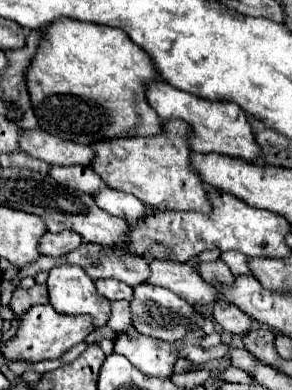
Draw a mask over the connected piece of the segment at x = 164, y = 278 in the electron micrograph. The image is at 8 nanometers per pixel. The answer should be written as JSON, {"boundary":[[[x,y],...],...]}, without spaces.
{"boundary":[[[152,259],[148,267],[150,275],[144,283],[166,287],[194,305],[212,303],[218,299],[216,287],[210,287],[210,283],[206,283],[200,275],[194,275],[190,267],[182,267],[182,263],[158,263]]]}

